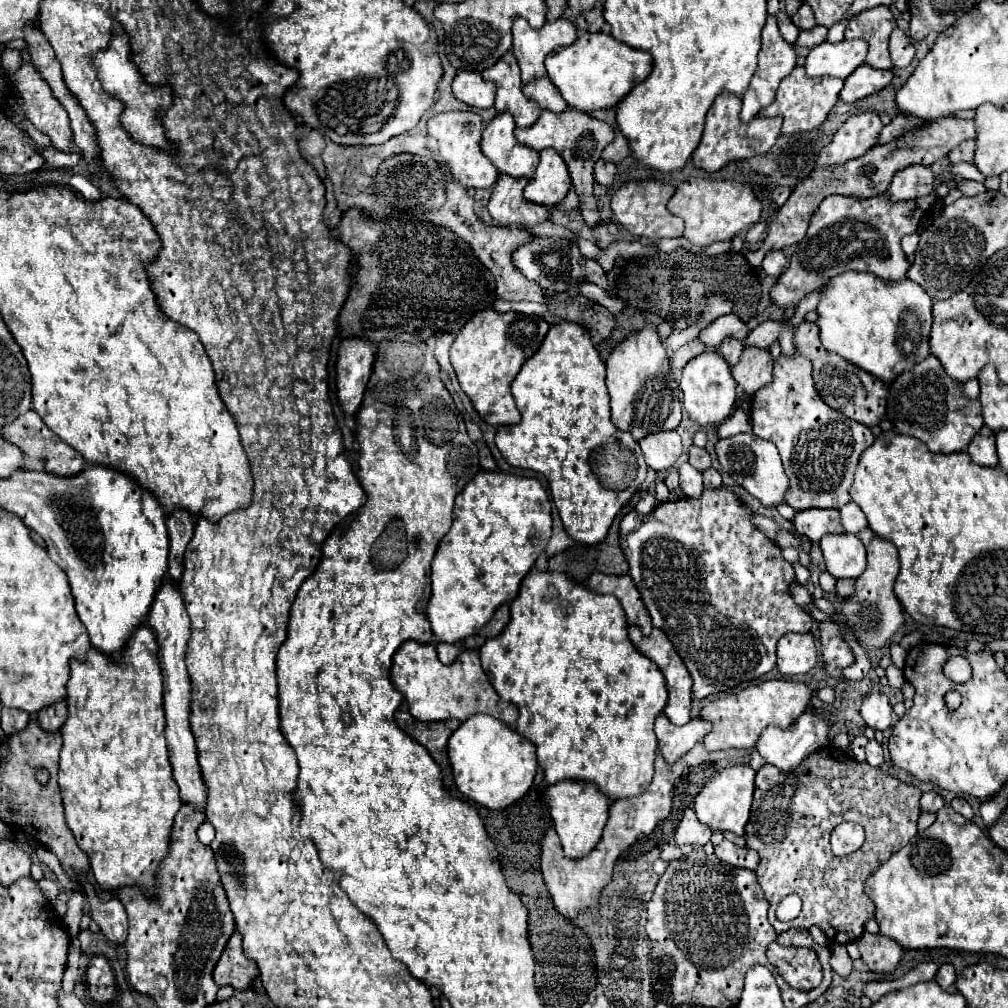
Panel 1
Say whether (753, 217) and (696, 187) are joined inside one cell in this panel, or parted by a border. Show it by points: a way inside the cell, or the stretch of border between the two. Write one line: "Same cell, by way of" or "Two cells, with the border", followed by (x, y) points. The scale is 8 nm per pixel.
Same cell, by way of (745, 207)

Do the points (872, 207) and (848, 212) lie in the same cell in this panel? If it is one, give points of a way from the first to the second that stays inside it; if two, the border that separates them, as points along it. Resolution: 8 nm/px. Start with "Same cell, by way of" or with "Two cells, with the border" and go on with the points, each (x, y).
Same cell, by way of (862, 217)

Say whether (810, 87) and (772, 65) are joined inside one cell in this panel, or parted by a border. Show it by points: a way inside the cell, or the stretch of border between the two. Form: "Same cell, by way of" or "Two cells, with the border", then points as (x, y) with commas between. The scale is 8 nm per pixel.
Two cells, with the border (758, 117), (758, 113), (763, 108), (773, 103), (783, 78), (786, 78), (796, 66)

